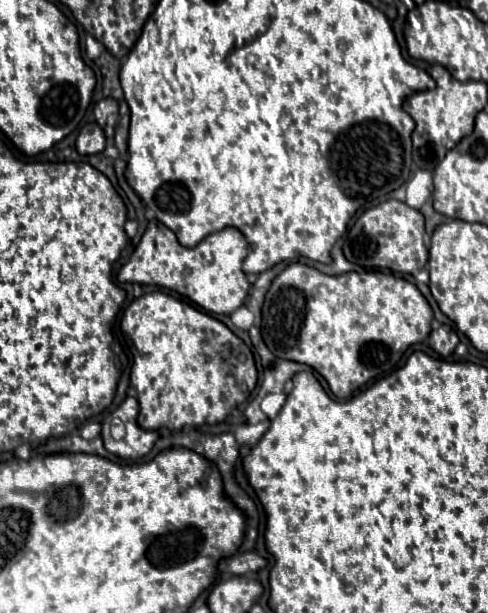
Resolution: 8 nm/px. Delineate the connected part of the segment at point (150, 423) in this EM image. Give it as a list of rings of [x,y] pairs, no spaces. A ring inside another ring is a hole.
[[[161,291],[145,293],[135,299],[123,313],[121,331],[129,337],[135,349],[129,379],[131,387],[137,391],[139,401],[137,423],[147,431],[157,431],[161,427],[179,431],[183,427],[221,423],[231,413],[231,409],[251,395],[257,385],[253,353],[227,325]]]

